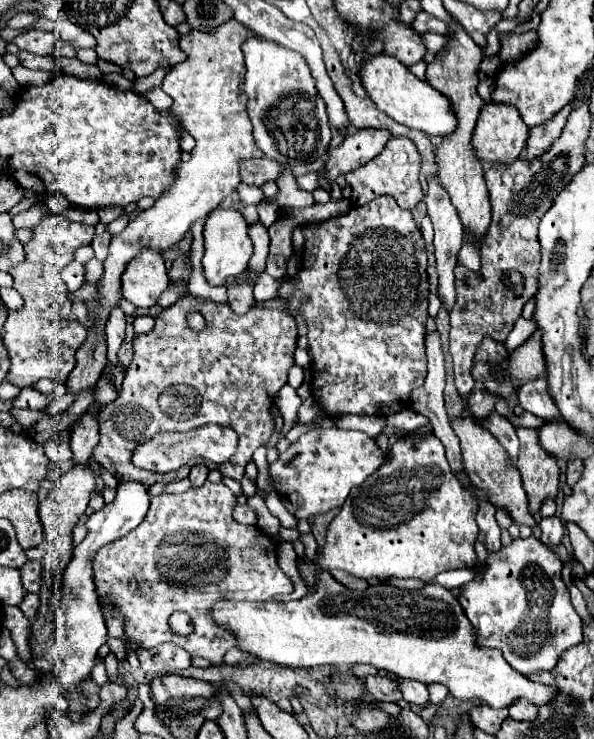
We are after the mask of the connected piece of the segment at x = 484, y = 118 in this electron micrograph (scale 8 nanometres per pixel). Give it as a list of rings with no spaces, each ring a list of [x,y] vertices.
[[[492,102],[484,104],[472,138],[478,160],[486,164],[512,164],[512,160],[516,160],[524,150],[526,140],[528,140],[528,126],[520,120],[520,114],[516,112],[516,108],[506,104],[492,104]]]

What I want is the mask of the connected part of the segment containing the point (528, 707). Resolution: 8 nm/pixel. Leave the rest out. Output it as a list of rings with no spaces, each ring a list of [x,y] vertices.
[[[516,700],[516,704],[512,704],[512,708],[508,710],[510,710],[510,718],[528,720],[528,722],[532,722],[538,714],[538,708],[530,700]]]

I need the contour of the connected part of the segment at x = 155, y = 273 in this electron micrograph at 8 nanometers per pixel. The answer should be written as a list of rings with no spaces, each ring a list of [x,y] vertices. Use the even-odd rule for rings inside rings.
[[[142,248],[122,274],[122,296],[136,308],[150,308],[168,288],[170,278],[160,252]]]

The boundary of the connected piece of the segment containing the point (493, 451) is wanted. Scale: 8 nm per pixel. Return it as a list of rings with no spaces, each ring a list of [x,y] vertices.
[[[454,418],[452,420],[452,428],[456,432],[456,436],[460,438],[460,448],[462,448],[462,462],[464,468],[472,480],[472,484],[480,490],[486,492],[488,500],[496,506],[496,508],[504,508],[514,524],[524,524],[534,528],[536,520],[528,510],[528,500],[526,500],[526,492],[522,488],[522,480],[520,480],[520,472],[518,468],[510,462],[508,452],[504,452],[504,446],[482,426],[478,426],[472,418]]]

